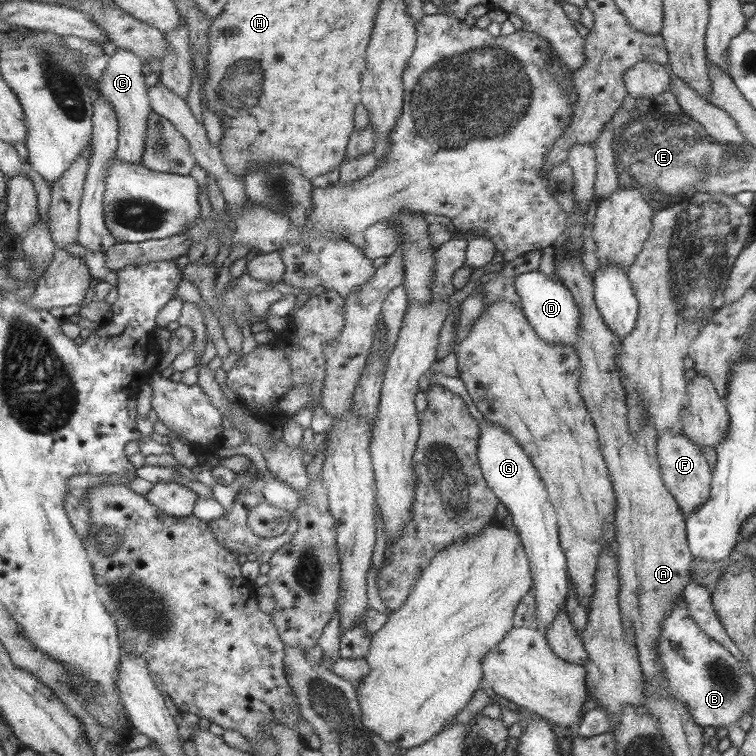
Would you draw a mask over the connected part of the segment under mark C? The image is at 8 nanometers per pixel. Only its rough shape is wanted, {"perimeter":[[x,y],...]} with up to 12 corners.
{"perimeter":[[111,47],[96,87],[119,124],[115,156],[140,163],[151,106],[144,61]]}

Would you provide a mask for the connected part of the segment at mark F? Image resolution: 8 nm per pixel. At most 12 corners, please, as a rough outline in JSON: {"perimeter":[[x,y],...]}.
{"perimeter":[[683,432],[657,433],[665,485],[685,516],[709,500],[713,469]]}

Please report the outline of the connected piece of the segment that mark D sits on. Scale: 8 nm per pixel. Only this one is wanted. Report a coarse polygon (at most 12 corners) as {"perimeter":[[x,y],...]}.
{"perimeter":[[539,270],[514,287],[546,344],[576,351],[581,312],[561,281]]}

